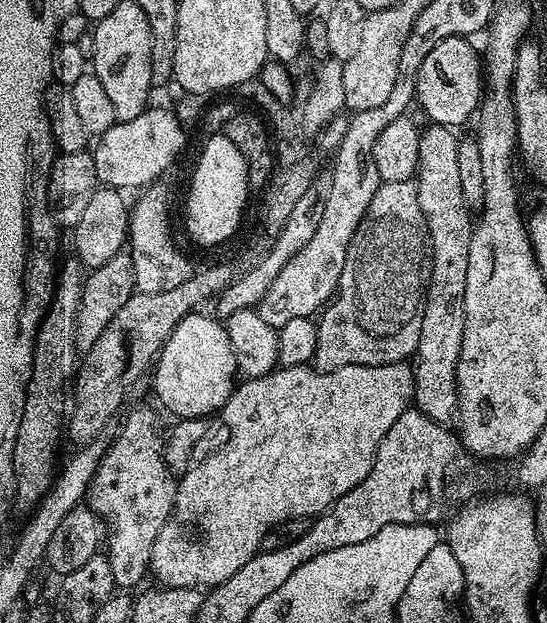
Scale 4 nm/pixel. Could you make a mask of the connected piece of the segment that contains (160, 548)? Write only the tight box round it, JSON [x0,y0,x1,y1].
[149,362,413,589]

